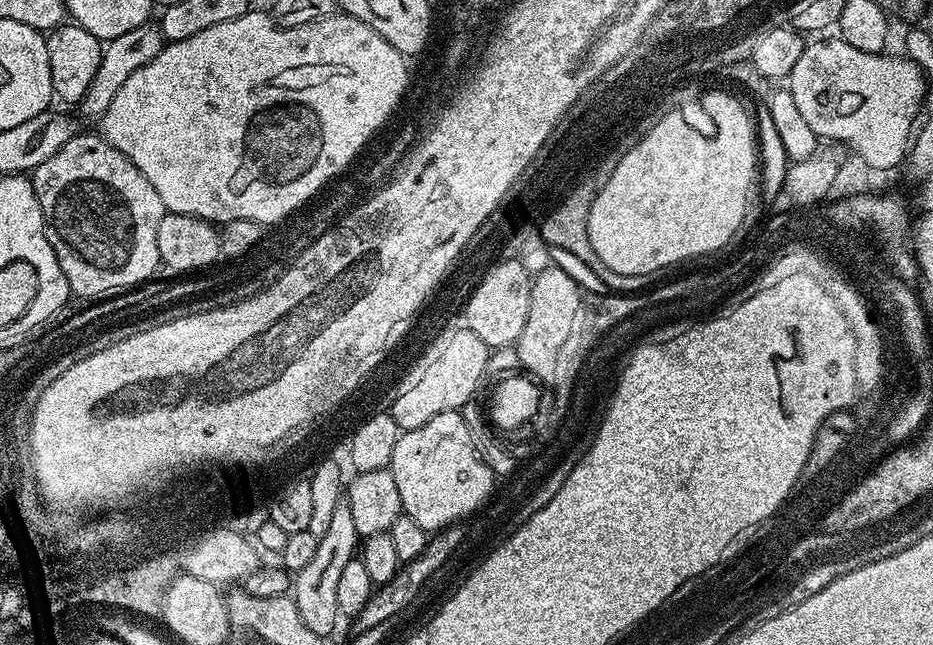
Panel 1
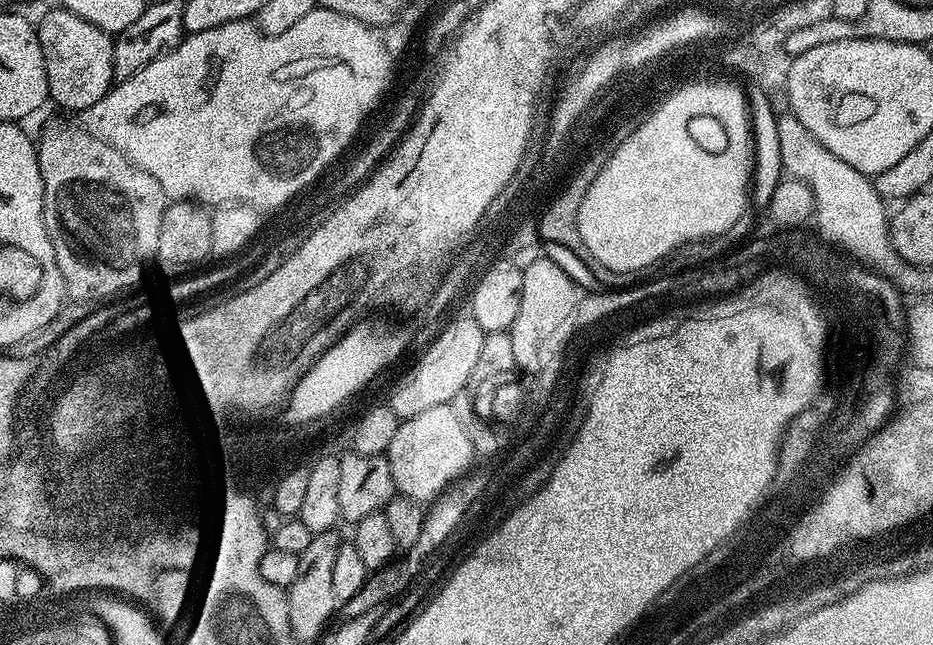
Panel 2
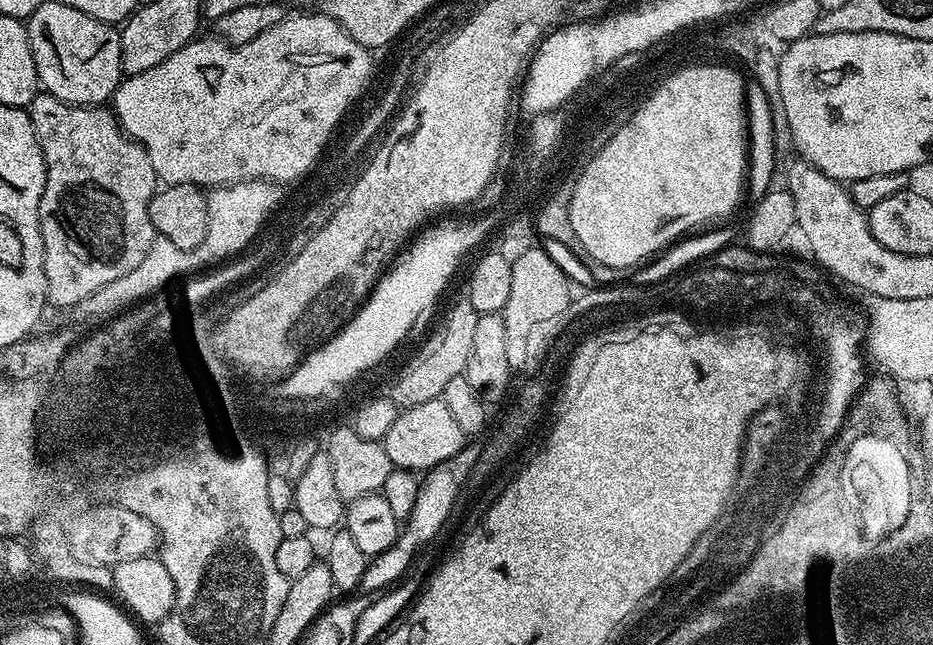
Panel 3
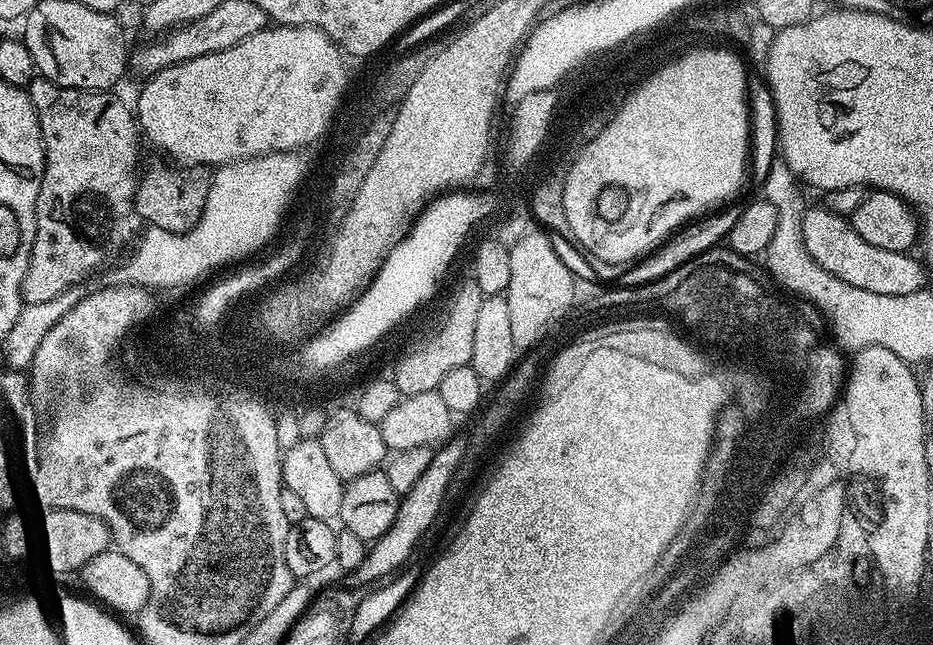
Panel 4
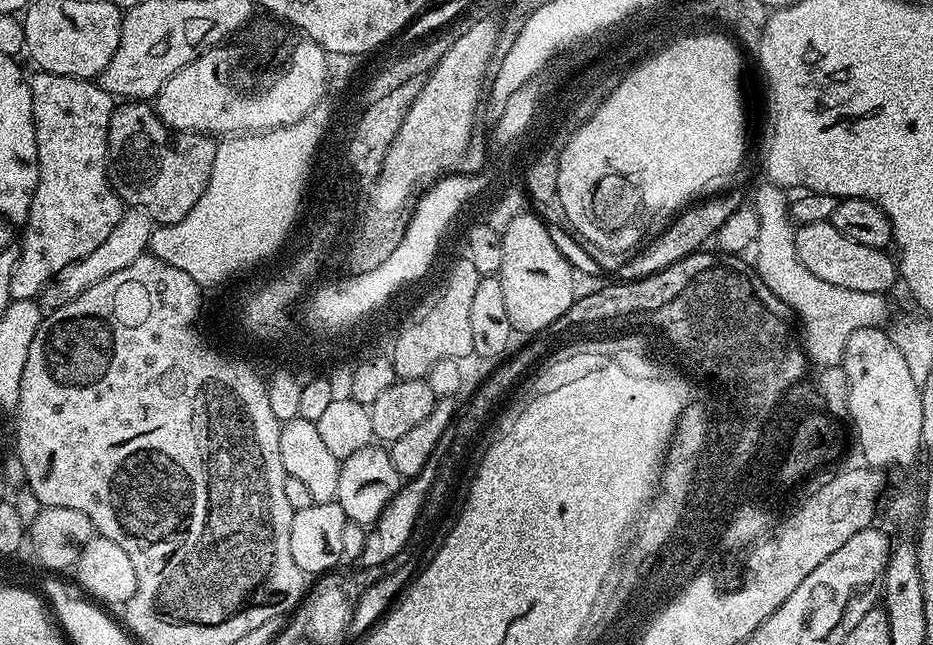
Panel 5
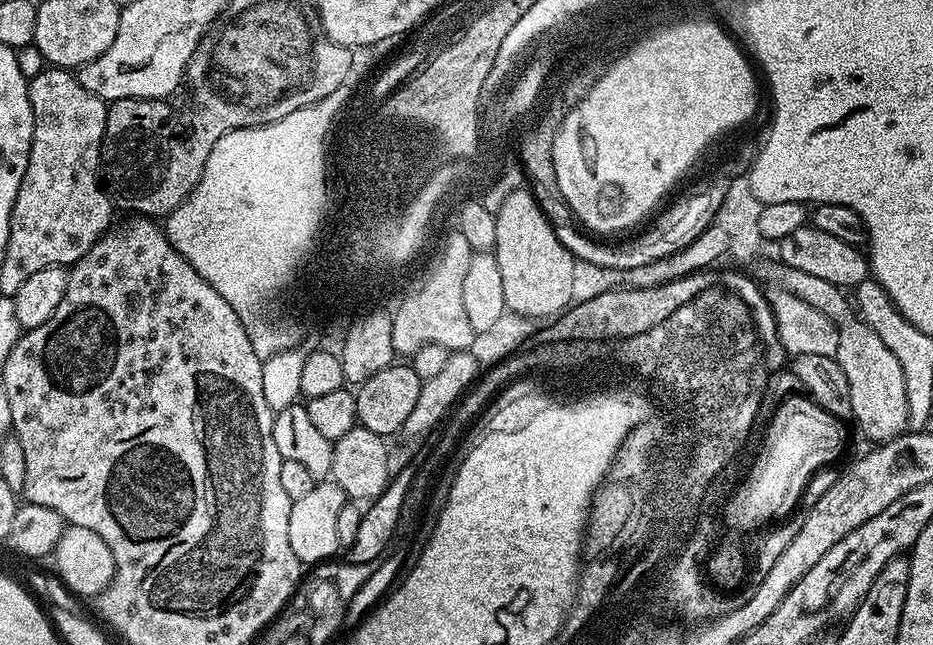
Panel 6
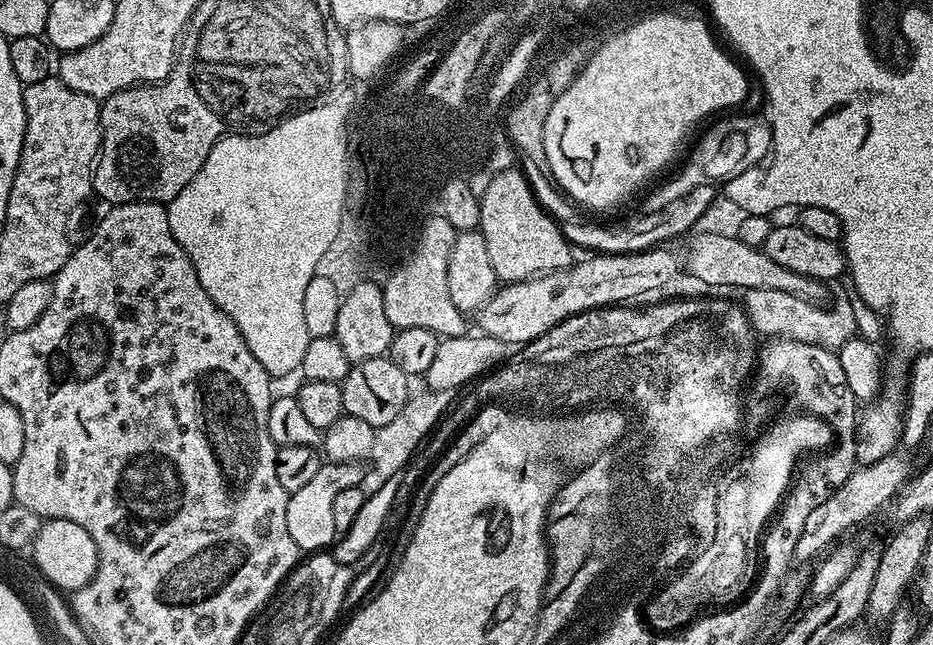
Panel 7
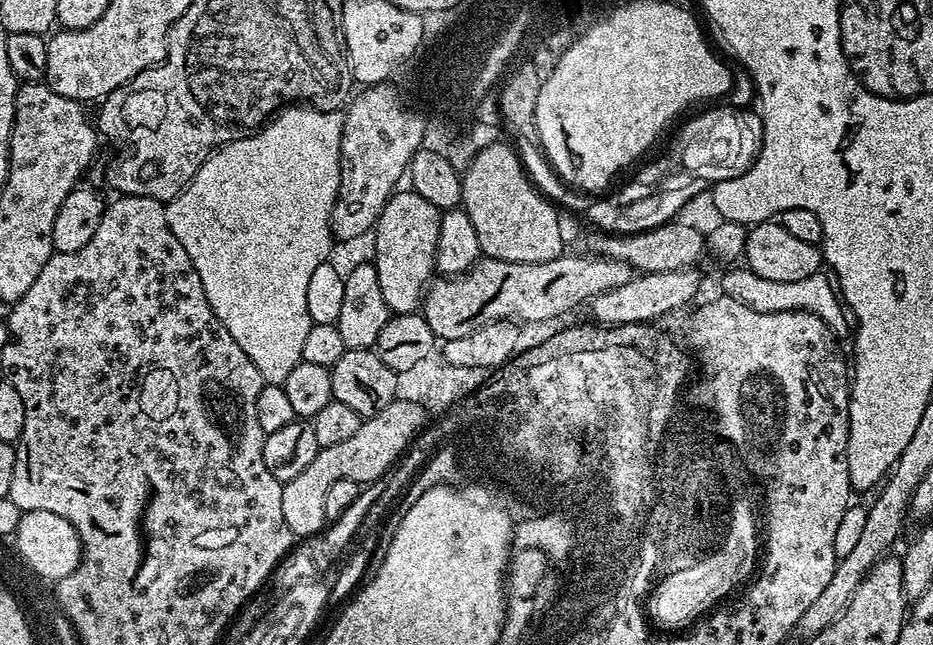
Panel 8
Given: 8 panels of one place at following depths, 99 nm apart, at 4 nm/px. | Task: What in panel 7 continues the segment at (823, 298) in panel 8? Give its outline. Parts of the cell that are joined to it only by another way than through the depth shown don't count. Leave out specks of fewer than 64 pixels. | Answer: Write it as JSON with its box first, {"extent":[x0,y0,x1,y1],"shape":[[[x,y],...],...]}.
{"extent":[742,289,845,349],"shape":[[[743,289],[742,307],[748,313],[748,319],[757,333],[764,338],[783,338],[797,340],[807,344],[823,344],[825,348],[835,349],[845,339],[844,320],[828,306],[802,302],[794,294],[786,294],[783,290]]]}

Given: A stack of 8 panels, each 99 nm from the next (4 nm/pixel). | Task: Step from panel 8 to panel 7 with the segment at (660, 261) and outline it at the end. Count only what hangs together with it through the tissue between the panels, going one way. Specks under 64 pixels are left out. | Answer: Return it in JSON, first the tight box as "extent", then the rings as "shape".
{"extent":[686,231,829,305],"shape":[[[697,231],[687,241],[692,253],[689,254],[688,260],[686,256],[686,272],[689,272],[694,279],[709,284],[712,290],[724,290],[720,288],[783,290],[786,294],[794,294],[796,298],[802,298],[802,302],[823,305],[827,301],[824,299],[828,296],[829,285],[825,281],[806,278],[802,274],[794,274],[794,270],[786,270],[786,266],[778,266],[778,262],[773,262],[763,248],[746,246],[746,242],[742,242],[739,235],[699,232]]]}

